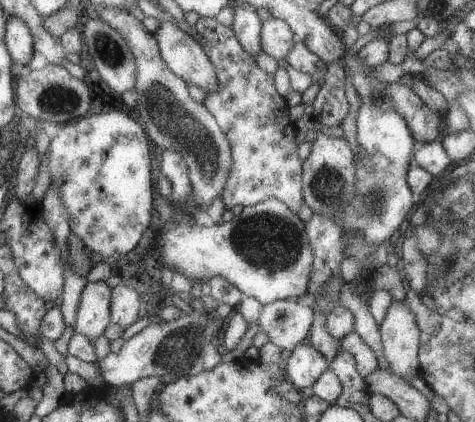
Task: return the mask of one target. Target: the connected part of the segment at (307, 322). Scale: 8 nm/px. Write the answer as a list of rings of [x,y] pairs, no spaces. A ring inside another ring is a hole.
[[[276,300],[261,305],[257,323],[275,346],[291,350],[307,341],[312,320],[312,307],[296,300]]]

